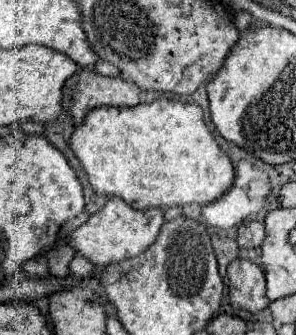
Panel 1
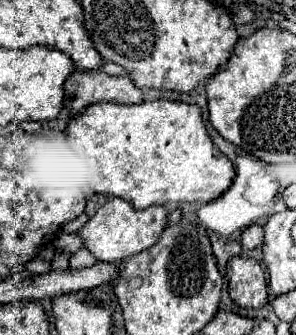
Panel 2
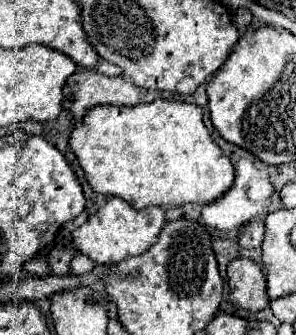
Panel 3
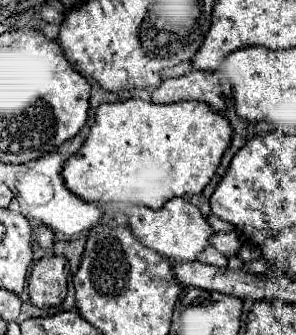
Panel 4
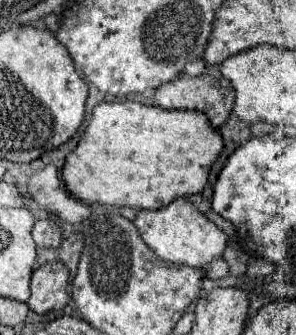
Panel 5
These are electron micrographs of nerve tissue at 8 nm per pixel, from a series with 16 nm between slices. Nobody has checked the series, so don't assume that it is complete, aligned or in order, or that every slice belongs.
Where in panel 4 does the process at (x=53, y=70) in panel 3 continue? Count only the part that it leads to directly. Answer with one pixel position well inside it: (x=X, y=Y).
(x=271, y=85)

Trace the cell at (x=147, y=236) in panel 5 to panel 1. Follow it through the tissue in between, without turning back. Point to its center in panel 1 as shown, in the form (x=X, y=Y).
(x=116, y=233)

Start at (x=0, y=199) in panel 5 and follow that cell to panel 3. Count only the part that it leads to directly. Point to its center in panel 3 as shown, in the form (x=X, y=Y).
(x=292, y=195)

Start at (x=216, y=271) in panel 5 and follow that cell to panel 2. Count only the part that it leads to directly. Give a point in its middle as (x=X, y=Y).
(x=80, y=261)

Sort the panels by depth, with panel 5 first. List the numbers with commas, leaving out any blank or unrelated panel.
5, 1, 3, 2, 4

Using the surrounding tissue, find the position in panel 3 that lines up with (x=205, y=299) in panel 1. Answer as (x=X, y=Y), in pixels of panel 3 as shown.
(x=205, y=299)

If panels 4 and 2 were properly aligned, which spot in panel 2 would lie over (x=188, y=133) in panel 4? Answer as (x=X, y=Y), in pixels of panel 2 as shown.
(x=107, y=133)

